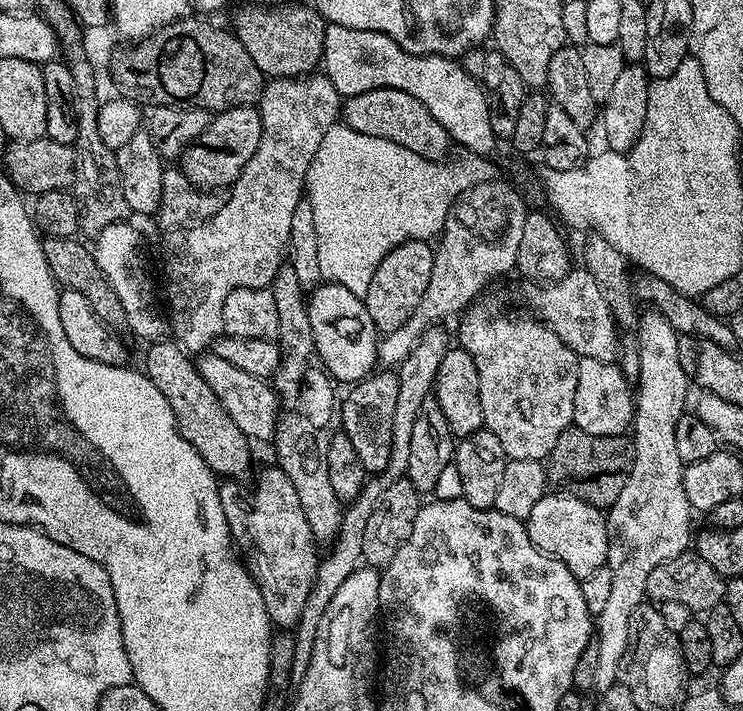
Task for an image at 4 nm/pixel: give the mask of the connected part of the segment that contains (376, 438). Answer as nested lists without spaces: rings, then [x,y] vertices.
[[[384,370],[367,376],[347,389],[348,397],[343,397],[338,408],[338,420],[343,435],[350,438],[362,466],[369,474],[383,474],[390,462],[392,431],[394,430],[394,406],[398,402],[398,378],[396,372]]]

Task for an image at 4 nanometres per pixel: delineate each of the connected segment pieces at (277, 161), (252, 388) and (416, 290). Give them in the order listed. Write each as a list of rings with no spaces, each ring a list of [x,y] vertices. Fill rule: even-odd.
[[[309,74],[290,80],[272,78],[265,83],[258,107],[262,122],[258,150],[254,150],[254,158],[246,162],[240,177],[230,185],[229,196],[221,203],[218,214],[183,231],[169,231],[164,242],[164,292],[168,295],[166,312],[170,317],[170,332],[189,354],[211,349],[224,332],[222,302],[226,302],[226,294],[230,294],[230,290],[268,288],[285,263],[290,218],[294,218],[294,210],[305,195],[310,162],[314,162],[314,154],[318,154],[322,138],[326,138],[341,115],[342,97],[325,74]]]
[[[208,350],[196,360],[196,369],[206,378],[210,390],[218,394],[218,402],[238,422],[238,430],[248,436],[249,441],[271,441],[276,435],[276,419],[280,417],[280,402],[276,398],[273,385],[268,380],[259,380],[254,374],[246,374],[246,370],[238,370],[226,358],[218,358],[215,350]]]
[[[408,240],[382,258],[378,270],[374,270],[374,278],[370,278],[370,290],[362,297],[376,329],[381,333],[393,332],[414,314],[418,302],[422,302],[422,294],[426,294],[426,286],[430,286],[430,270],[435,265],[436,253],[426,240]]]

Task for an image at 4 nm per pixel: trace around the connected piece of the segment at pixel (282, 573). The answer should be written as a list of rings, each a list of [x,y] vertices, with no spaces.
[[[279,466],[271,467],[253,482],[249,492],[240,482],[221,483],[219,490],[222,510],[239,555],[245,564],[254,565],[256,584],[262,590],[268,617],[277,629],[292,630],[302,618],[310,588],[314,586],[318,545],[306,514],[302,514],[294,482]]]

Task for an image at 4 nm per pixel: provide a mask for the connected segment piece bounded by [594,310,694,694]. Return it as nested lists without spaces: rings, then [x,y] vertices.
[[[648,310],[639,317],[638,327],[635,329],[636,353],[640,363],[640,379],[634,392],[634,419],[632,422],[630,439],[636,447],[636,457],[627,476],[623,477],[616,501],[612,509],[607,509],[608,522],[608,562],[610,570],[610,595],[602,614],[594,620],[594,642],[598,646],[598,670],[594,670],[594,689],[597,693],[610,690],[618,684],[620,663],[626,654],[626,646],[630,638],[630,614],[639,604],[645,603],[646,578],[662,562],[670,562],[670,558],[678,558],[689,551],[694,540],[692,532],[692,516],[694,510],[686,498],[684,489],[684,469],[686,465],[682,458],[678,458],[678,446],[674,442],[674,429],[678,426],[678,418],[686,415],[686,405],[690,400],[690,381],[686,370],[682,370],[682,362],[678,362],[678,342],[680,336],[666,318],[657,312]]]

